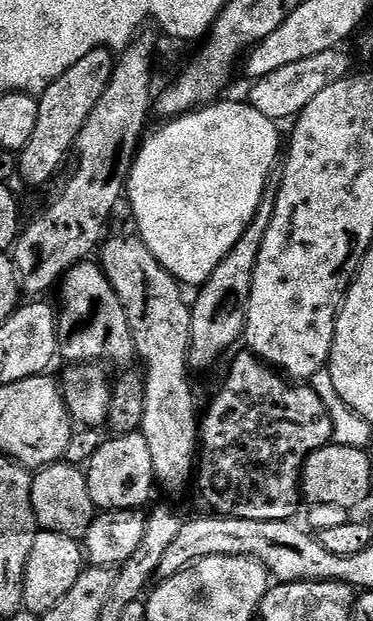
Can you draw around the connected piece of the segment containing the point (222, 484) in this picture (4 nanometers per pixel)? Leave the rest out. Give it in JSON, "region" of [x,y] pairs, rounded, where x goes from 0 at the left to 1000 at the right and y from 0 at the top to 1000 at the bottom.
{"region":[[[676,568],[635,572],[625,578],[625,586],[614,591],[614,599],[603,604],[603,618],[582,630],[582,638],[571,643],[571,651],[560,655],[560,663],[547,663],[534,681],[534,778],[539,771],[539,791],[550,795],[550,804],[574,816],[584,831],[606,836],[660,836],[662,839],[775,839],[788,834],[796,815],[810,815],[812,799],[807,794],[807,760],[818,742],[834,729],[855,723],[885,718],[893,705],[890,675],[858,643],[855,633],[836,628],[828,620],[810,620],[796,614],[777,614],[761,602],[745,601],[718,585],[689,576]]]}

